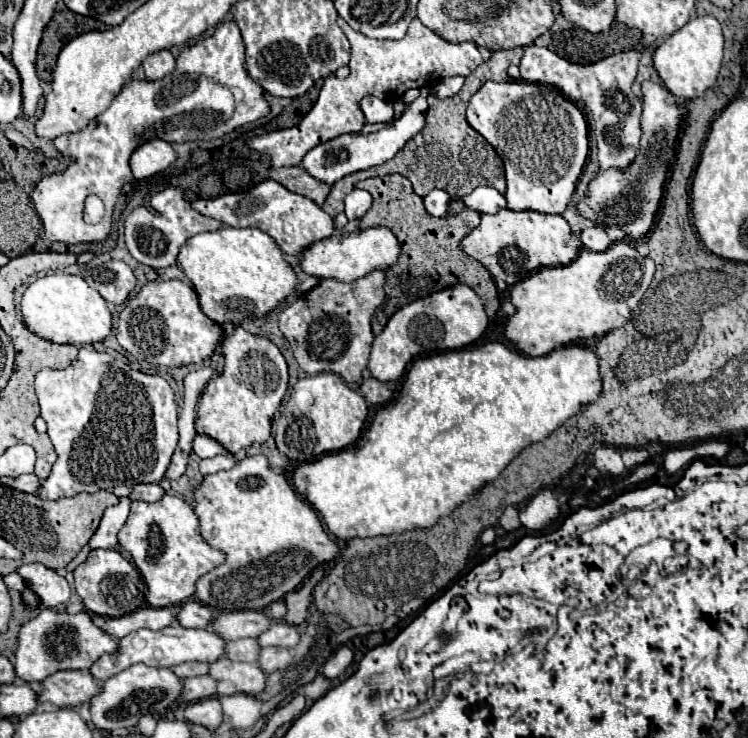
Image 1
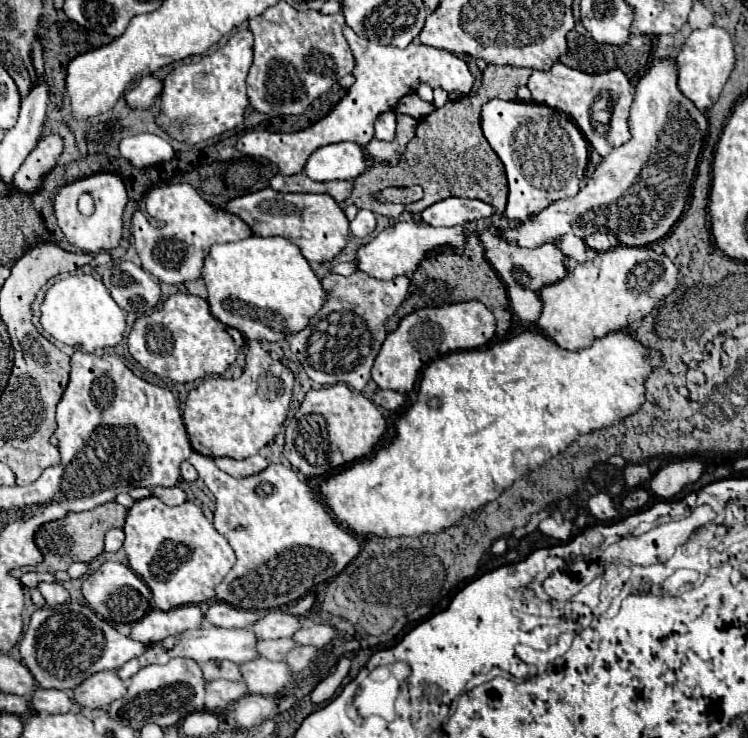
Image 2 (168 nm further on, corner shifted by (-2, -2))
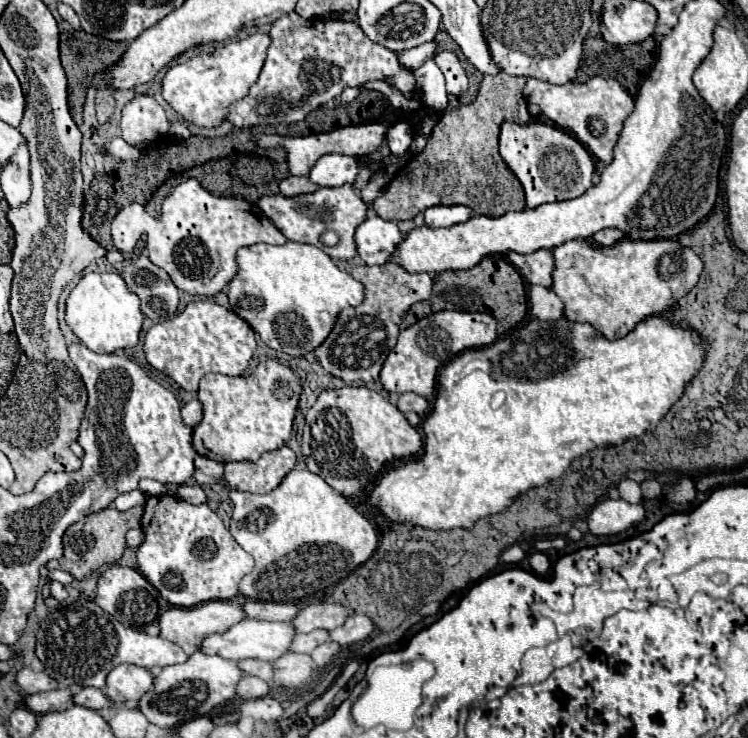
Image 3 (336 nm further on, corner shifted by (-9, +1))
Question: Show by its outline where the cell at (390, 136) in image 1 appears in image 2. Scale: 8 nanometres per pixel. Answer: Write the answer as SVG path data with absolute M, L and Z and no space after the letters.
M337 142L315 150L307 164L305 174L315 182L327 180L351 180L375 166L375 158L363 154L363 146L357 142Z

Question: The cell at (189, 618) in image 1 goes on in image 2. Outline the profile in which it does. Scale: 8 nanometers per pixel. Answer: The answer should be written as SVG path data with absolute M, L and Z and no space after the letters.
M213 602L205 610L205 622L213 624L213 626L221 626L221 628L247 628L257 618L259 616L255 612L239 610L239 608L225 604L225 602Z

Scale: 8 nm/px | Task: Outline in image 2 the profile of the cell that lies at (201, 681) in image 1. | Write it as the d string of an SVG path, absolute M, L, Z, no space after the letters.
M211 680L207 682L207 692L219 694L219 698L227 704L243 698L247 694L247 686L243 682L231 682L231 680Z

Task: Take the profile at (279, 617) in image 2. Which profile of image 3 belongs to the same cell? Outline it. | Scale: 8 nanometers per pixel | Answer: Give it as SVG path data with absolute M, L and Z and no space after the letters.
M314 603L300 608L298 619L294 619L294 627L298 633L310 633L314 629L336 629L344 625L344 621L354 611L340 603Z

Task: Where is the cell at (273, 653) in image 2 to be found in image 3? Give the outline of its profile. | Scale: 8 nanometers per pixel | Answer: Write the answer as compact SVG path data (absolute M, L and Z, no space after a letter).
M318 629L312 633L300 633L298 639L294 639L292 643L292 651L302 651L302 653L312 653L318 645L330 641L330 631L326 629Z

